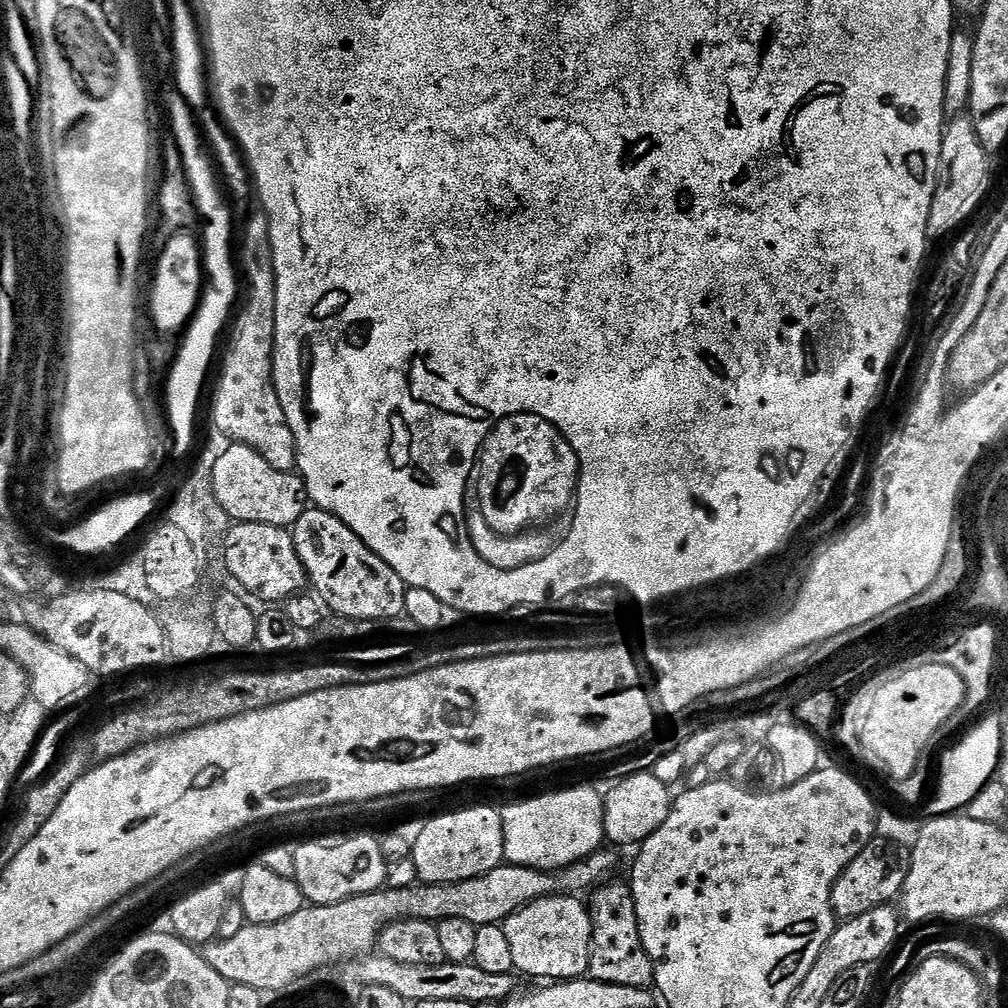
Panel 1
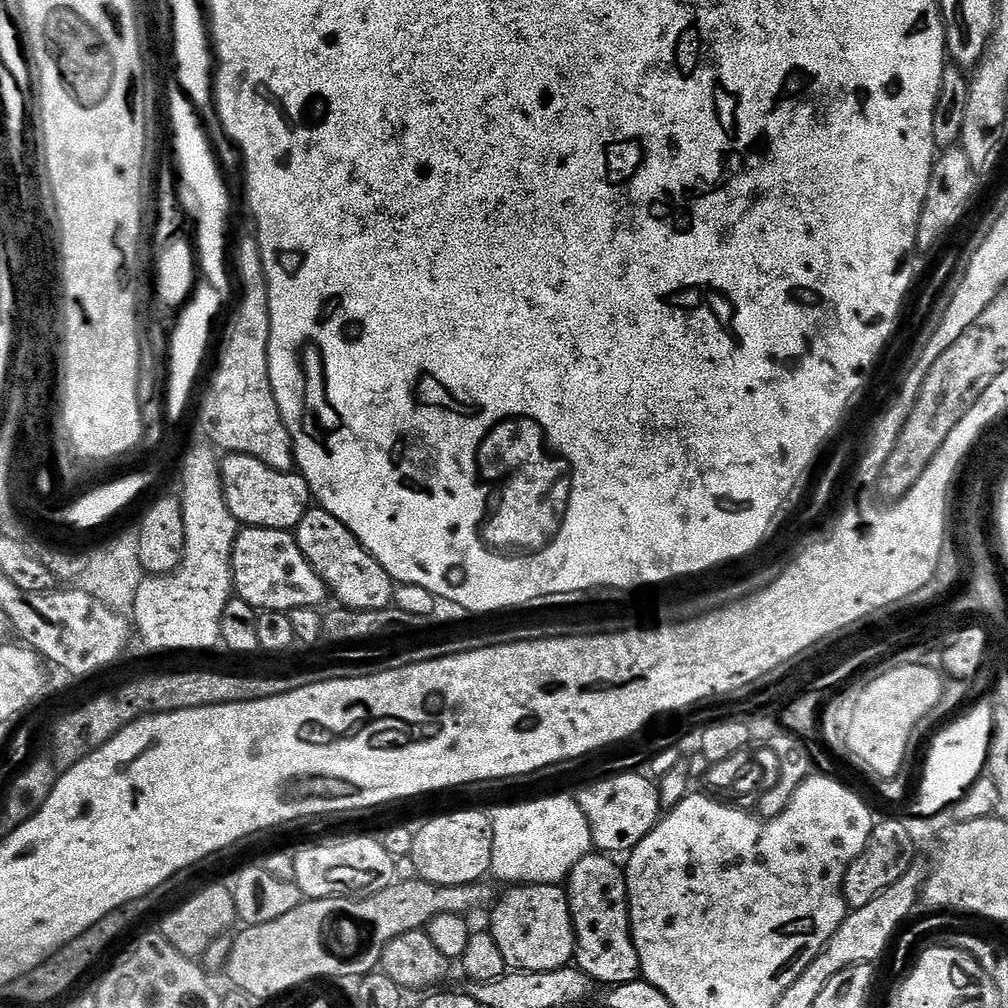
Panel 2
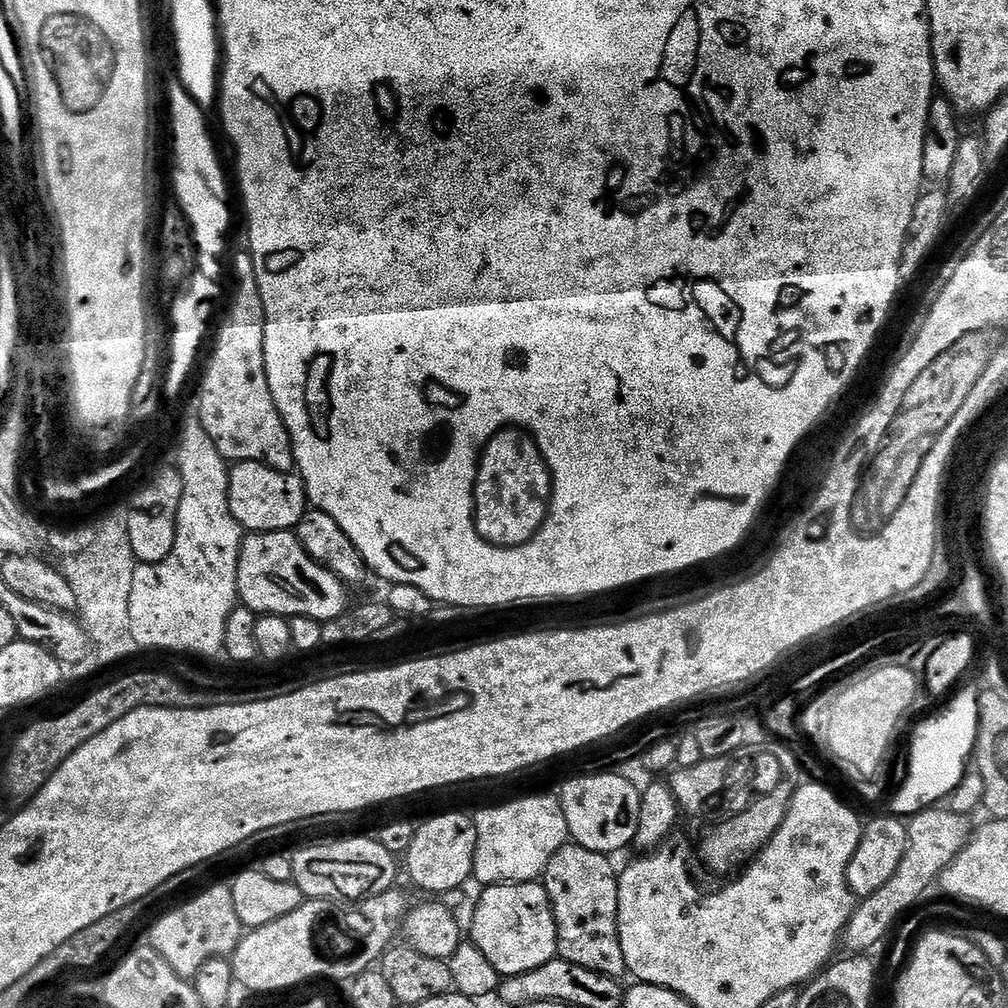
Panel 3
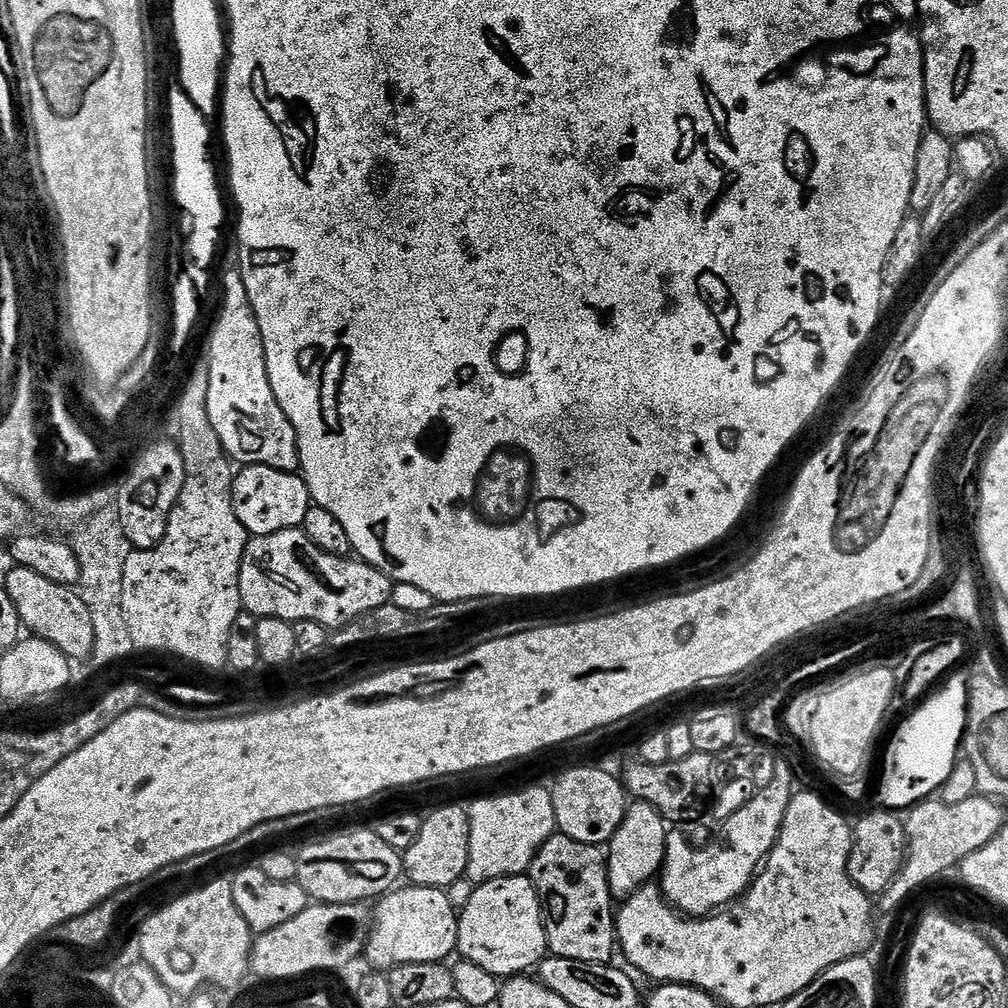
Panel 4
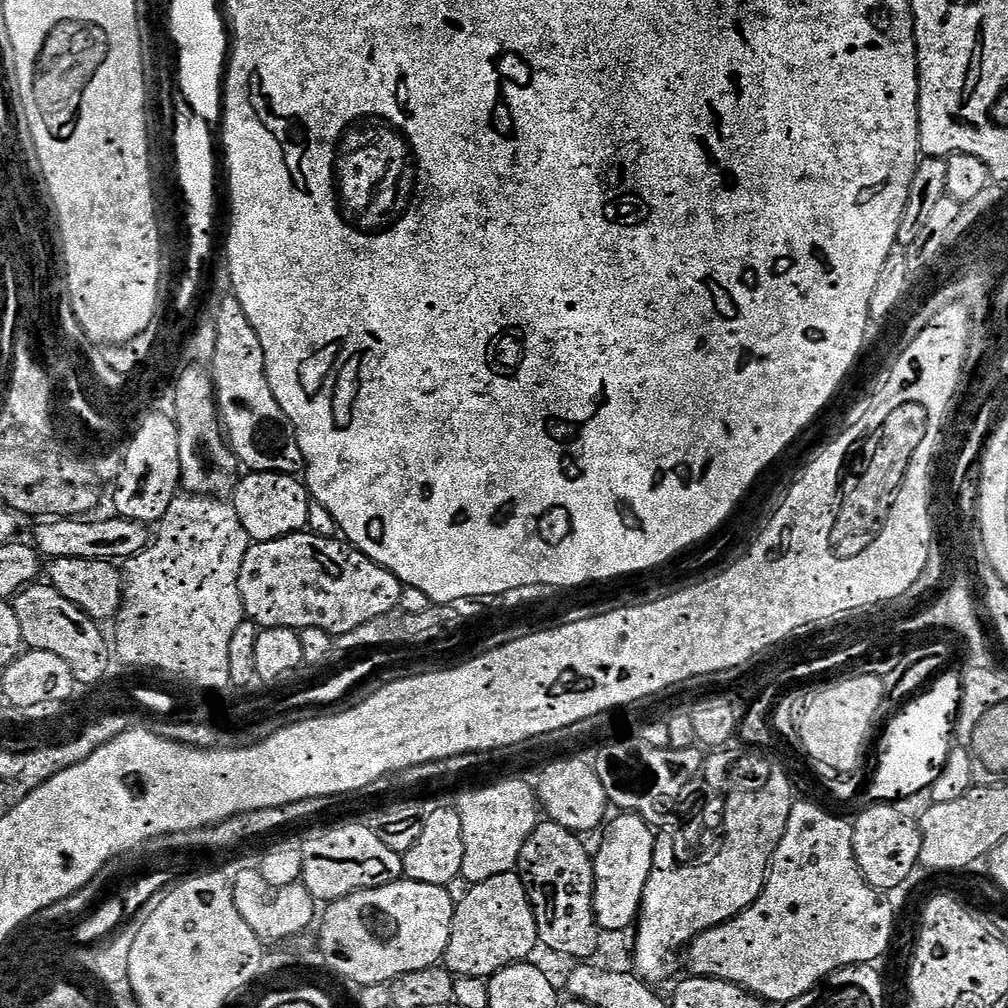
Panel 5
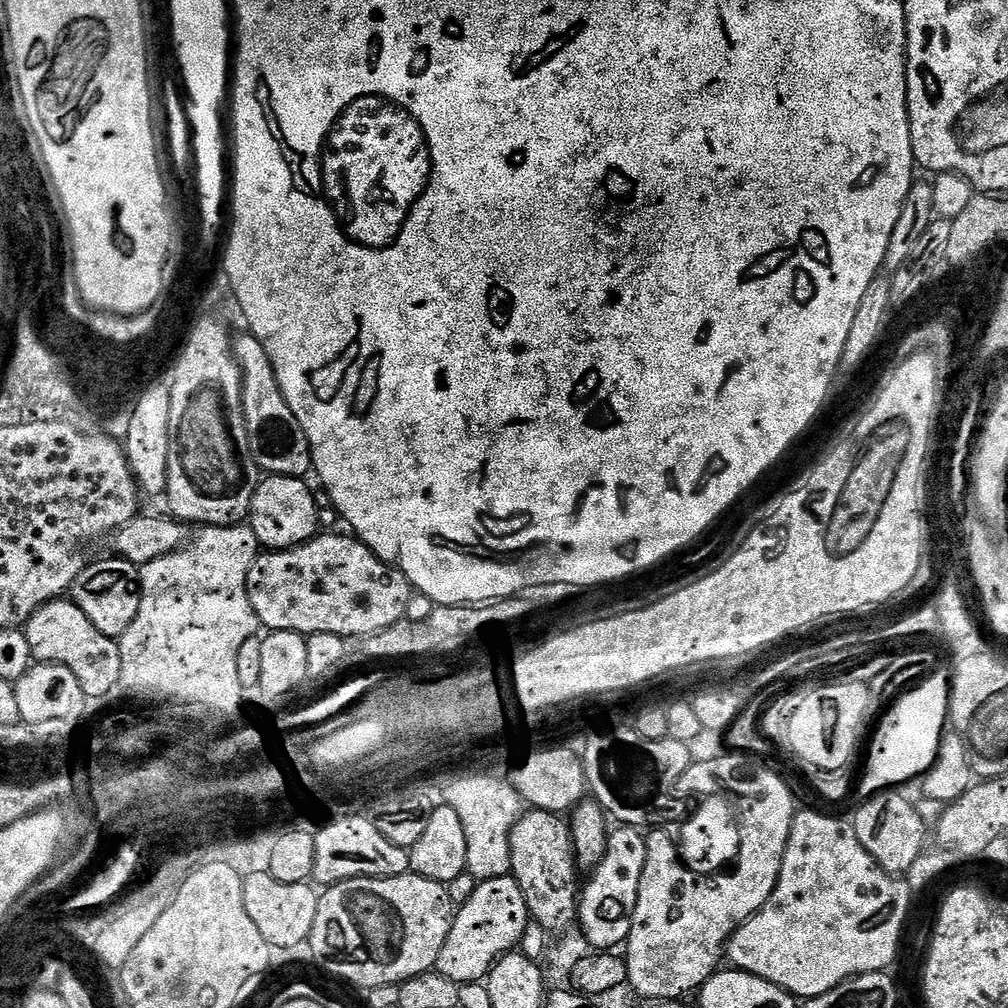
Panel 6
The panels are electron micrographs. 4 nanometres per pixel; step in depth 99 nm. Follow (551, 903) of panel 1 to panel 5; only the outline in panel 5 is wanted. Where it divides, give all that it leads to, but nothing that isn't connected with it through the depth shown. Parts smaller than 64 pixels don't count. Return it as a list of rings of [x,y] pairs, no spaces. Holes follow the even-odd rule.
[[[519,871],[486,878],[486,882],[473,884],[464,897],[456,900],[454,926],[450,942],[444,951],[443,967],[453,976],[479,976],[491,978],[506,966],[527,961],[540,944],[538,926],[532,903],[528,901],[528,888]]]

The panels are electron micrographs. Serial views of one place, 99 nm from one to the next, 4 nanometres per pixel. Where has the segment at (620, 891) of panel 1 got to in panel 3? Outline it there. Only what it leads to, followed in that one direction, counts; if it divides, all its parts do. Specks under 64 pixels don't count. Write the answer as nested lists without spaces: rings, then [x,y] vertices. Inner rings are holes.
[[[569,842],[554,856],[544,871],[542,883],[548,892],[556,918],[556,936],[560,939],[556,951],[559,959],[579,968],[601,972],[604,976],[620,978],[628,972],[626,958],[622,958],[622,942],[618,938],[618,868],[602,852],[586,850],[581,844]]]

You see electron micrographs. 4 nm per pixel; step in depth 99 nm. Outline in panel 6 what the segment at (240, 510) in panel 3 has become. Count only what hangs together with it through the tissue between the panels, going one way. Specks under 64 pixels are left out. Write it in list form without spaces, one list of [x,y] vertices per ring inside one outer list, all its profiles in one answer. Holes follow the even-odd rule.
[[[295,476],[263,477],[264,481],[252,492],[252,501],[247,501],[246,516],[256,540],[268,550],[296,548],[317,535],[316,500],[312,492],[303,483],[303,479]]]

